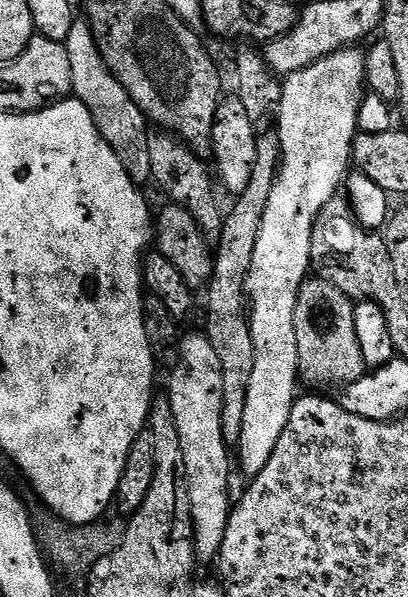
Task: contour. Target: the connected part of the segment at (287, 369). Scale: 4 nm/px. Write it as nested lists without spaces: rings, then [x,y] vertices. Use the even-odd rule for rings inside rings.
[[[357,46],[342,50],[285,76],[282,83],[282,100],[276,112],[276,130],[282,157],[278,164],[278,176],[268,197],[268,209],[264,209],[264,221],[260,221],[260,233],[256,237],[256,253],[252,253],[252,265],[246,278],[246,298],[254,364],[252,381],[248,385],[248,401],[244,401],[244,425],[236,444],[236,463],[242,466],[246,477],[253,477],[268,465],[284,425],[292,413],[296,398],[294,390],[300,387],[298,374],[298,342],[296,341],[296,297],[302,284],[312,271],[312,233],[318,214],[343,190],[352,167],[354,141],[359,134],[358,107],[364,98],[366,85],[366,51]]]

